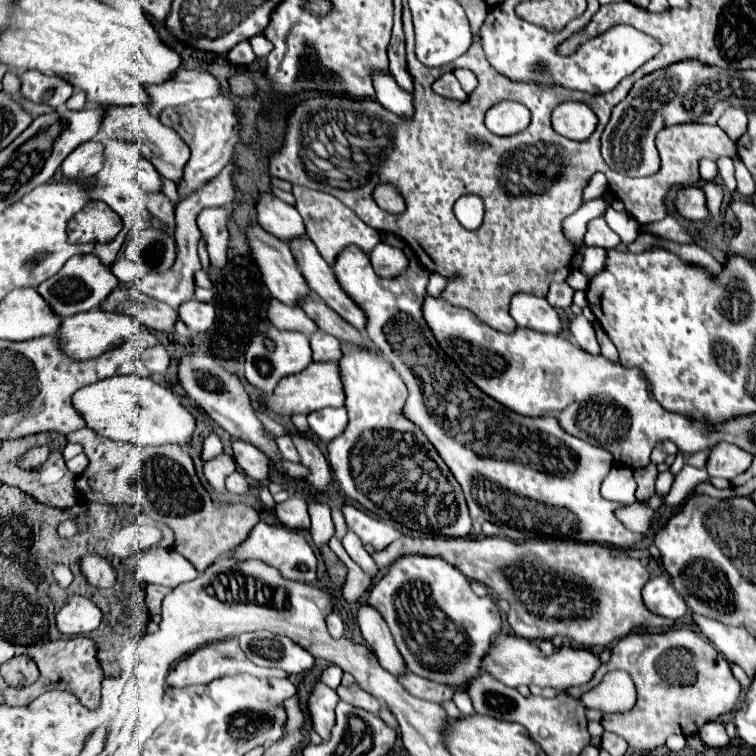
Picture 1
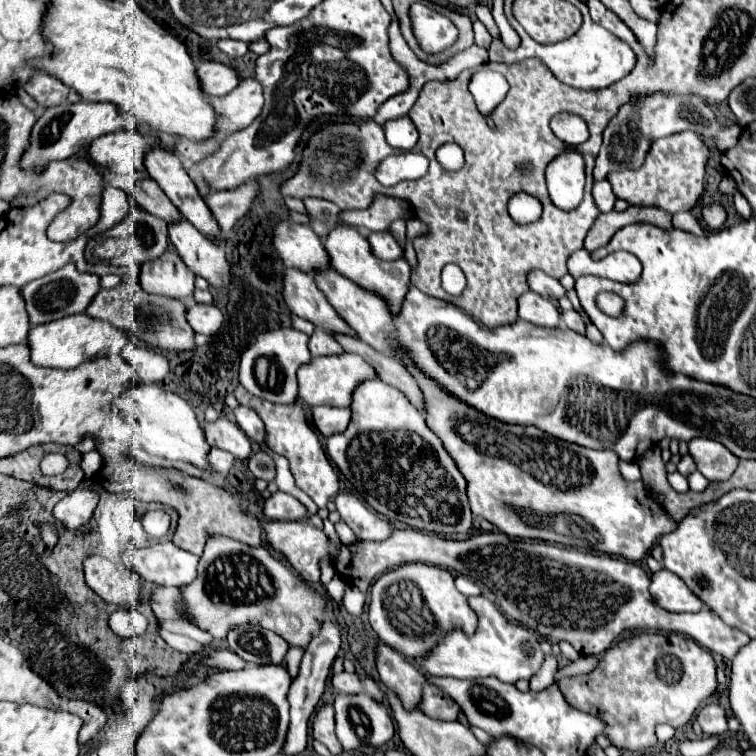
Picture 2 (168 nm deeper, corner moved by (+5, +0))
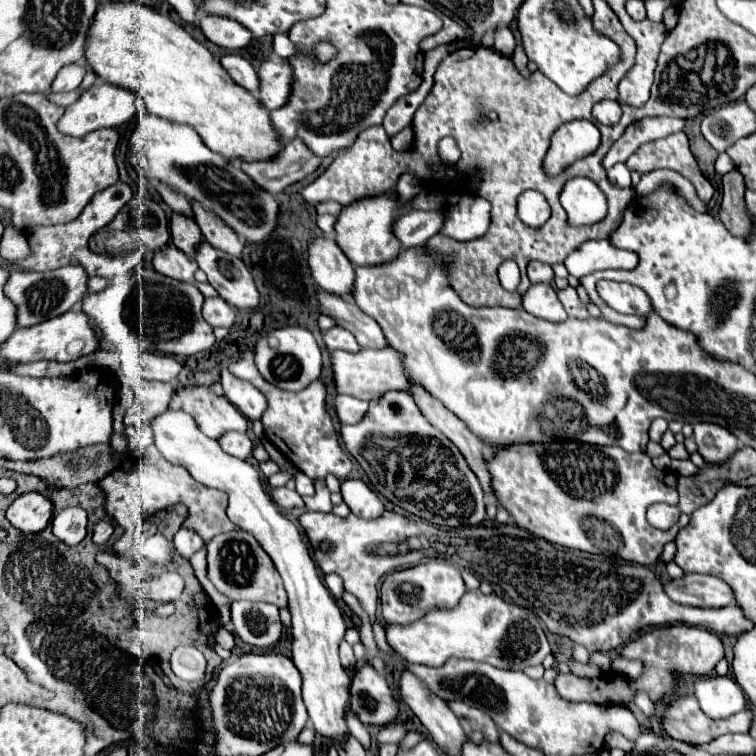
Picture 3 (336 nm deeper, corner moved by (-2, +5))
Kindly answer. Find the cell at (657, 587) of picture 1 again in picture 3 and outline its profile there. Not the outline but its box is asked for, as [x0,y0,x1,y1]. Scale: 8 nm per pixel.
[663,573,733,607]

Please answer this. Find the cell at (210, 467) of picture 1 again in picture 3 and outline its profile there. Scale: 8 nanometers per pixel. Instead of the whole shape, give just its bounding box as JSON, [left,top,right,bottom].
[219,433,253,459]

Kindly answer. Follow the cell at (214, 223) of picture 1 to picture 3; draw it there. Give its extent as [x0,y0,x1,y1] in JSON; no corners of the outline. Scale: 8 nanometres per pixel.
[241,139,321,195]

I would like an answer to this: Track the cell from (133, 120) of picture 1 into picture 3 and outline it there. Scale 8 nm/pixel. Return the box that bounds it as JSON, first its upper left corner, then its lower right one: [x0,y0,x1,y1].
[191,203,243,257]

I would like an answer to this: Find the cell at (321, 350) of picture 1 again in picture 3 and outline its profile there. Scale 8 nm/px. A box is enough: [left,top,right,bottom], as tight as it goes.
[323,327,361,351]

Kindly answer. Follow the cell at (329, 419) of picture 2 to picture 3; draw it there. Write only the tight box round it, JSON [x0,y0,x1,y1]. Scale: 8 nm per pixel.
[335,395,367,423]

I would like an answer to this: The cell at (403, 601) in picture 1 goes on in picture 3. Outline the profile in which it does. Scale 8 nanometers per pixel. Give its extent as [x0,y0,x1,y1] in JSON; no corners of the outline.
[381,561,465,625]

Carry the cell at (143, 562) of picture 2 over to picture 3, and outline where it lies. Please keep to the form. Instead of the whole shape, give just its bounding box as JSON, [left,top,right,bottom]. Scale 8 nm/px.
[173,529,205,559]

